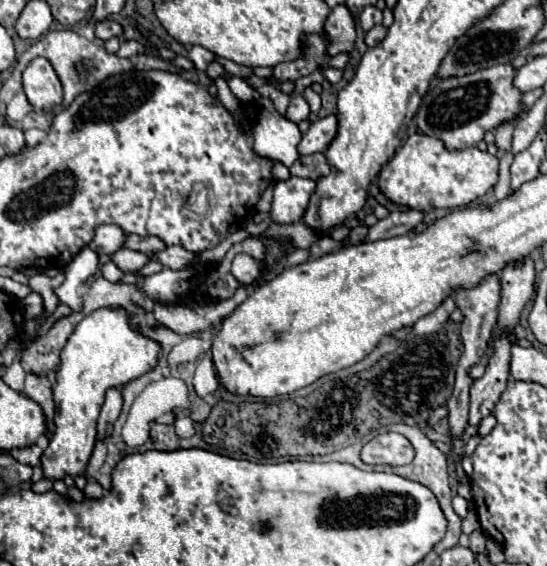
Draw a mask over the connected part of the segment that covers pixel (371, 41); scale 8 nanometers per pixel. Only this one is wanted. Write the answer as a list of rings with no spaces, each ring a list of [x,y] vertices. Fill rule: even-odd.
[[[382,24],[374,26],[374,28],[366,34],[366,46],[368,46],[368,48],[378,46],[378,44],[384,40],[384,36],[386,36],[386,34],[388,34],[388,30],[386,30]]]

